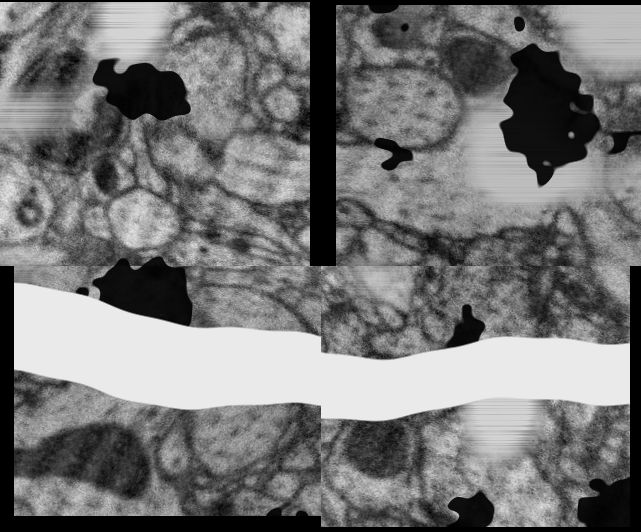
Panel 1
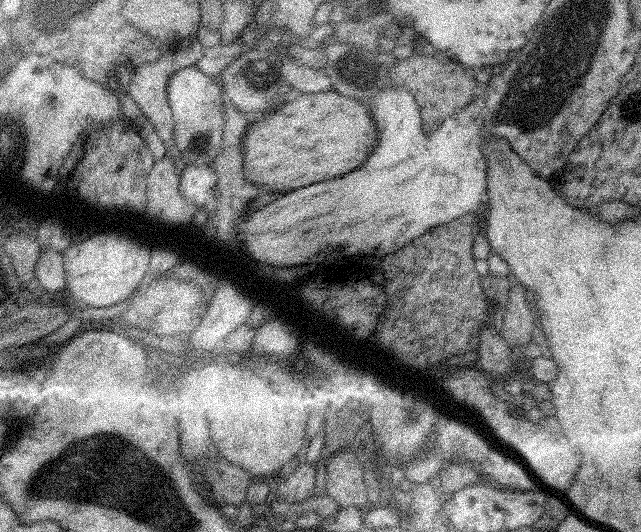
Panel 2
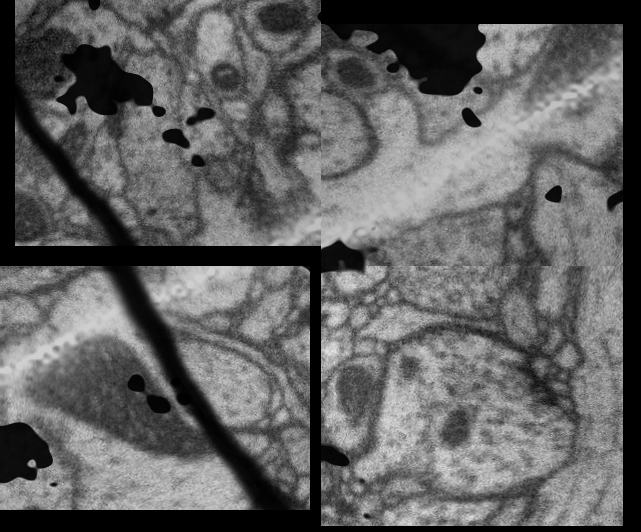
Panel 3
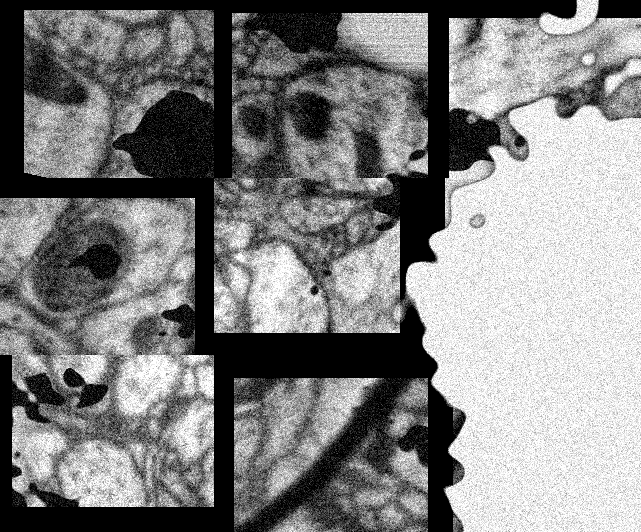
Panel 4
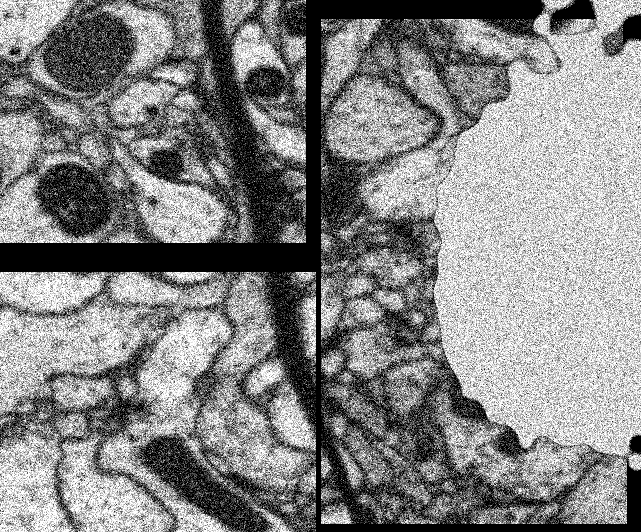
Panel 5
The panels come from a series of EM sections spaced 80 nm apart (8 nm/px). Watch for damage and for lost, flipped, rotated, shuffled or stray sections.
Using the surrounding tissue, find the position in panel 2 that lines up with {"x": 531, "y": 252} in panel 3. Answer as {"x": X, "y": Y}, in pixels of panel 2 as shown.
{"x": 494, "y": 252}

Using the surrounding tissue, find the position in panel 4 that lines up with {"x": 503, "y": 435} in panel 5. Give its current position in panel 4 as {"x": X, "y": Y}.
{"x": 358, "y": 165}

